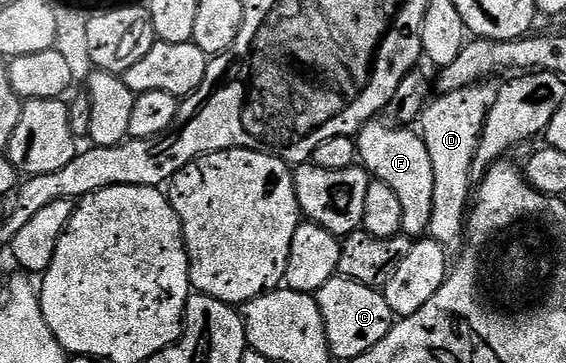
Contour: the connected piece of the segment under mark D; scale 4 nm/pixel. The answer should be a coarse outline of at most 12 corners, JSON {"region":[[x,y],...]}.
{"region":[[480,81],[418,118],[435,174],[427,232],[465,234],[471,163],[498,96]]}

